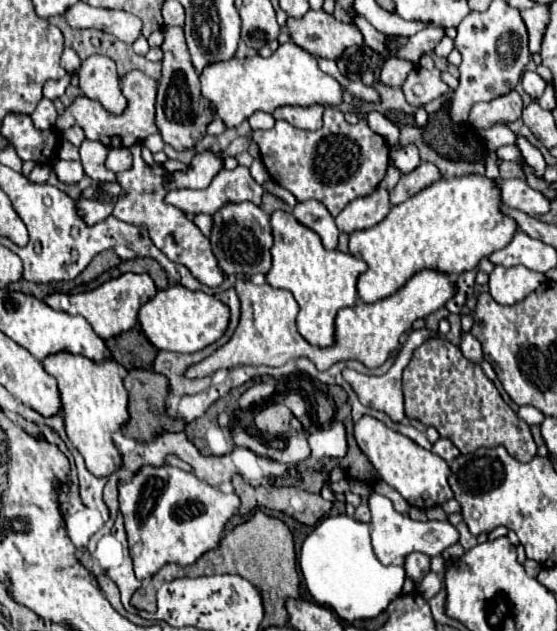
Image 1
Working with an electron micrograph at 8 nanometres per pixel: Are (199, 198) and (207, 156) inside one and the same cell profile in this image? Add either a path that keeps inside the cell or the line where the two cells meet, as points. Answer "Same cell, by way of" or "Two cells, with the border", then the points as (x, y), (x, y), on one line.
Two cells, with the border (170, 190), (183, 188), (206, 188), (212, 182), (212, 179), (223, 168)

